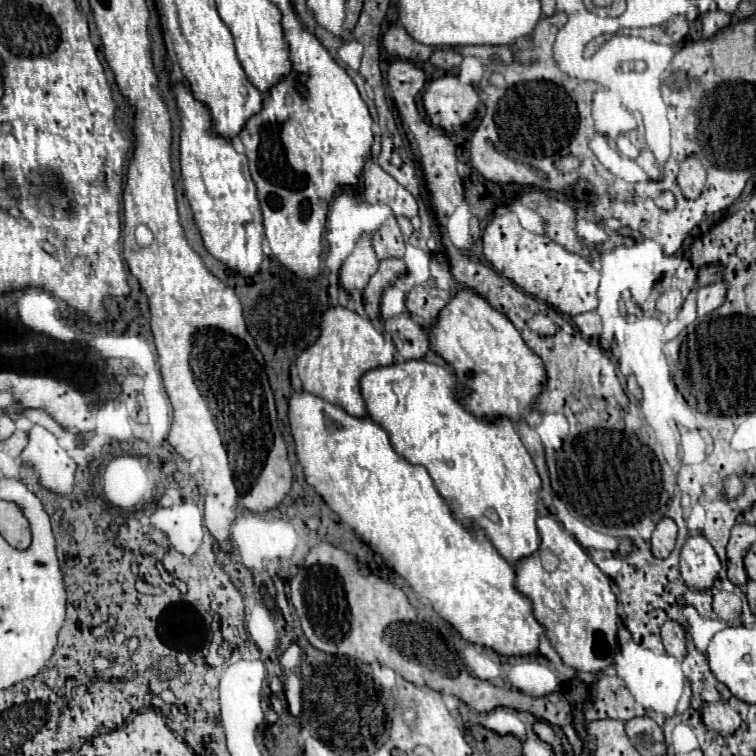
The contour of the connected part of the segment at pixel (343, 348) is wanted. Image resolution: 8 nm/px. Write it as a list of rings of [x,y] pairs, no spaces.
[[[332,306],[322,316],[320,338],[308,350],[304,350],[304,354],[300,354],[296,368],[304,384],[304,392],[344,408],[350,416],[366,418],[368,412],[360,394],[360,378],[368,370],[394,364],[394,354],[394,344],[386,342],[370,320],[364,320],[344,306]]]

